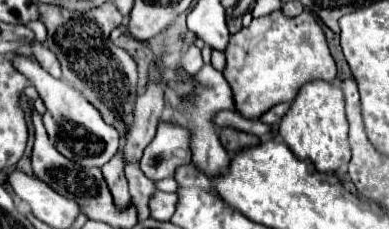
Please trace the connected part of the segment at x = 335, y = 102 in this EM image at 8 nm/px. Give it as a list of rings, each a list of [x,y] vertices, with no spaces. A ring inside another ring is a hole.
[[[321,80],[305,84],[291,102],[287,114],[281,118],[279,134],[299,160],[311,160],[319,172],[335,172],[339,166],[347,164],[351,158],[351,148],[347,142],[345,98],[341,90]]]

